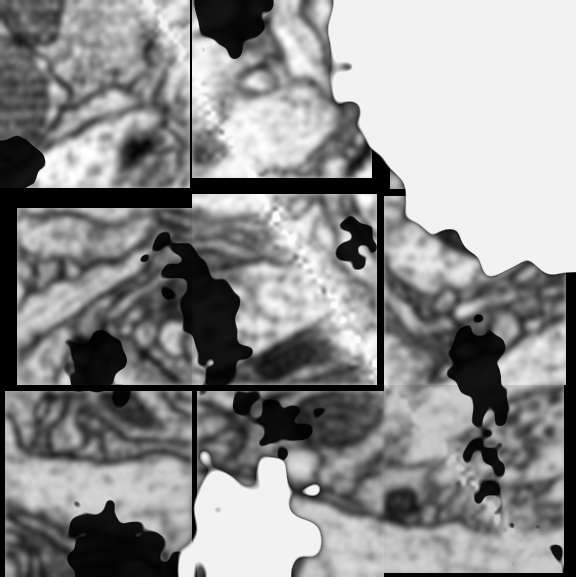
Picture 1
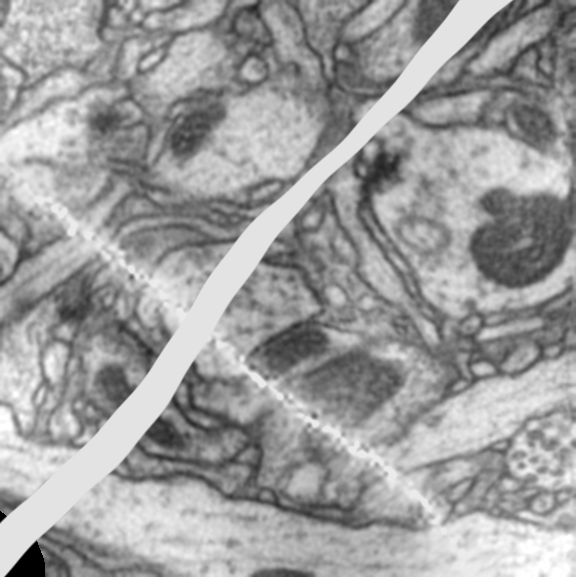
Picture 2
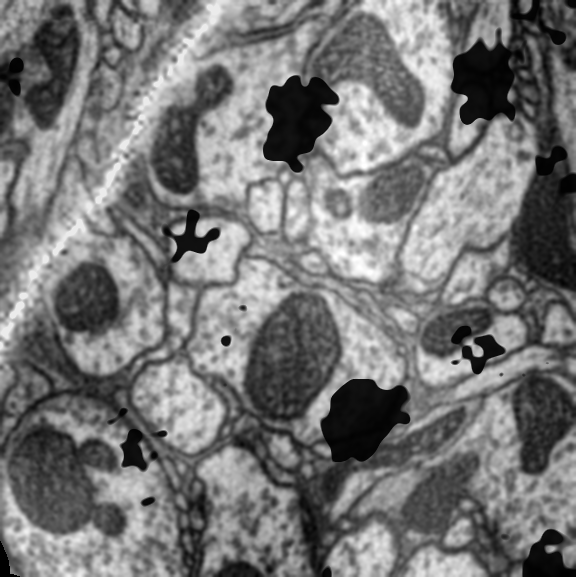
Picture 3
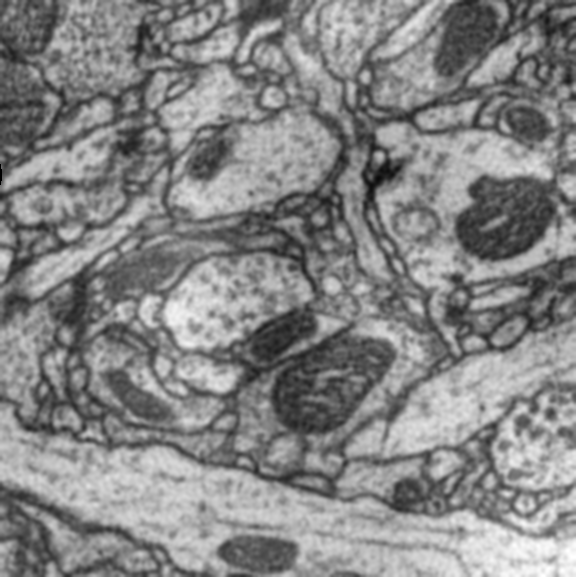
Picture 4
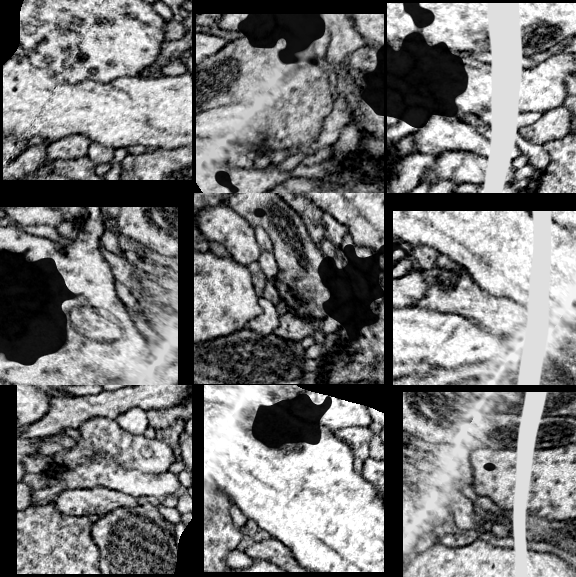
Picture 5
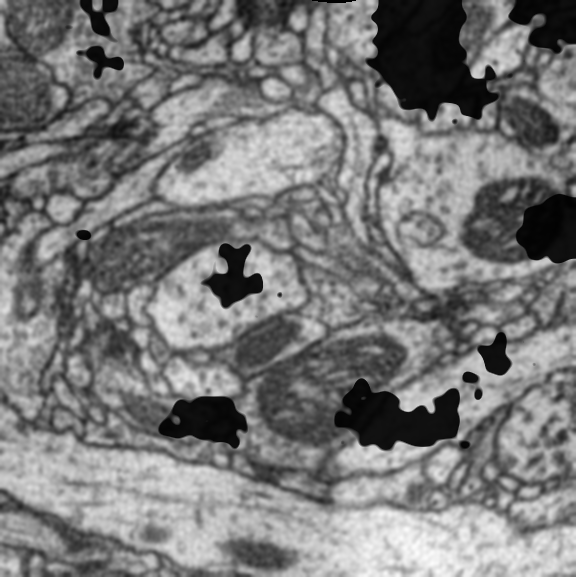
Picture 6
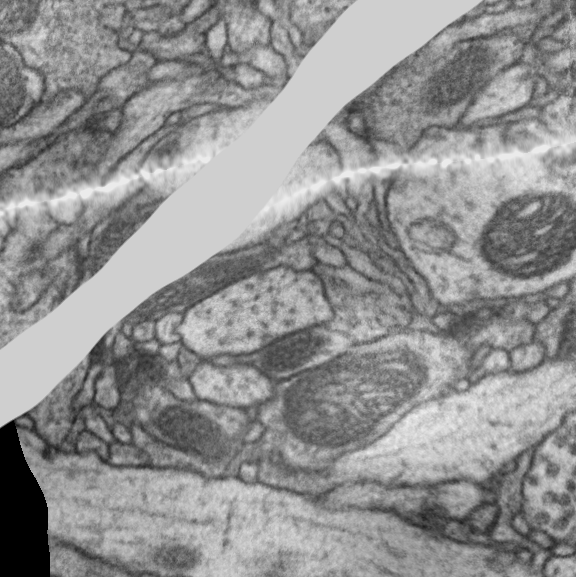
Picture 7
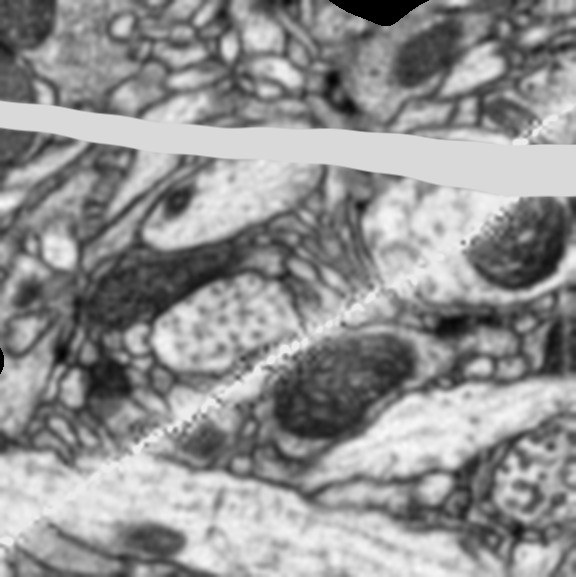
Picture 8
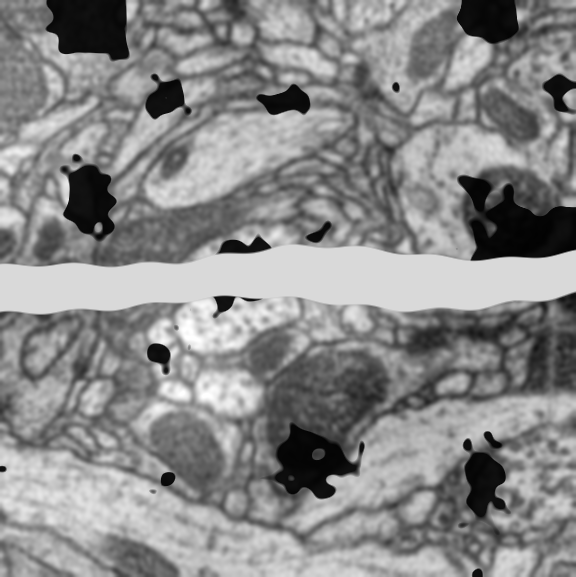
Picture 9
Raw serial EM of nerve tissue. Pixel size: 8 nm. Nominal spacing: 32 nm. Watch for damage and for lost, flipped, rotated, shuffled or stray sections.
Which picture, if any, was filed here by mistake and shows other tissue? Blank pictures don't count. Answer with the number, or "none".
3

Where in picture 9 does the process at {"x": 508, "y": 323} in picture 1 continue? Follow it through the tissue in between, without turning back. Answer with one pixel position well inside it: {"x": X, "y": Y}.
{"x": 487, "y": 385}

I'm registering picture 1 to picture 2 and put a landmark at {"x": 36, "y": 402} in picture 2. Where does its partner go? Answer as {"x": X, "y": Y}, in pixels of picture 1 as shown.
{"x": 39, "y": 414}

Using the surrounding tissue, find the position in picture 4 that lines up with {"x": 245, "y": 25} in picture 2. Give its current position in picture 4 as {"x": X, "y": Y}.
{"x": 263, "y": 55}

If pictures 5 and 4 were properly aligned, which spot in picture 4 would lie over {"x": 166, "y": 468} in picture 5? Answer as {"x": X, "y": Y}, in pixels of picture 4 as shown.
{"x": 15, "y": 198}

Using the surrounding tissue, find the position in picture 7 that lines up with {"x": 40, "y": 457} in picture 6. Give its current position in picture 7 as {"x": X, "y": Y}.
{"x": 64, "y": 481}

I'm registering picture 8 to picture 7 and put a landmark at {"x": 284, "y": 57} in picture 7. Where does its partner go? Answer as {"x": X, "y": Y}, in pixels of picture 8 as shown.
{"x": 301, "y": 71}

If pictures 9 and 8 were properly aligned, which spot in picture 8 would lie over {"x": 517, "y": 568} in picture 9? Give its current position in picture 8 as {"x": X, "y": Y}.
{"x": 538, "y": 565}

